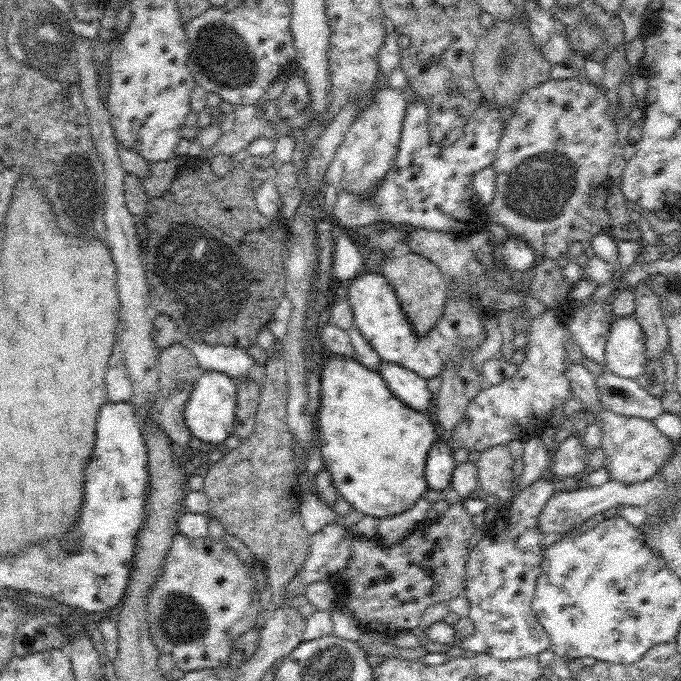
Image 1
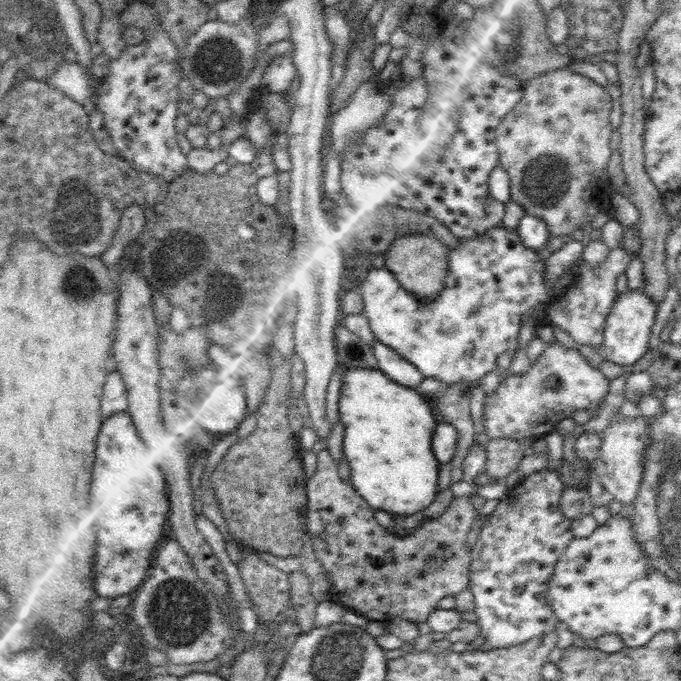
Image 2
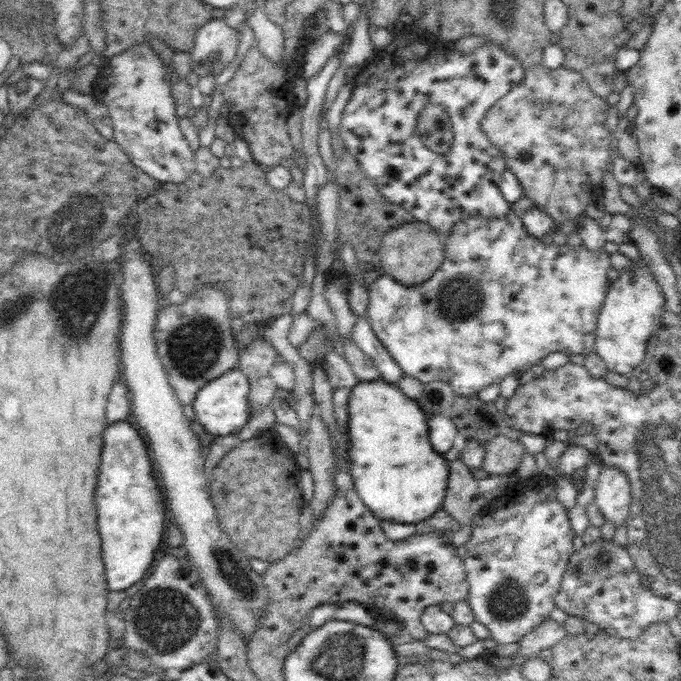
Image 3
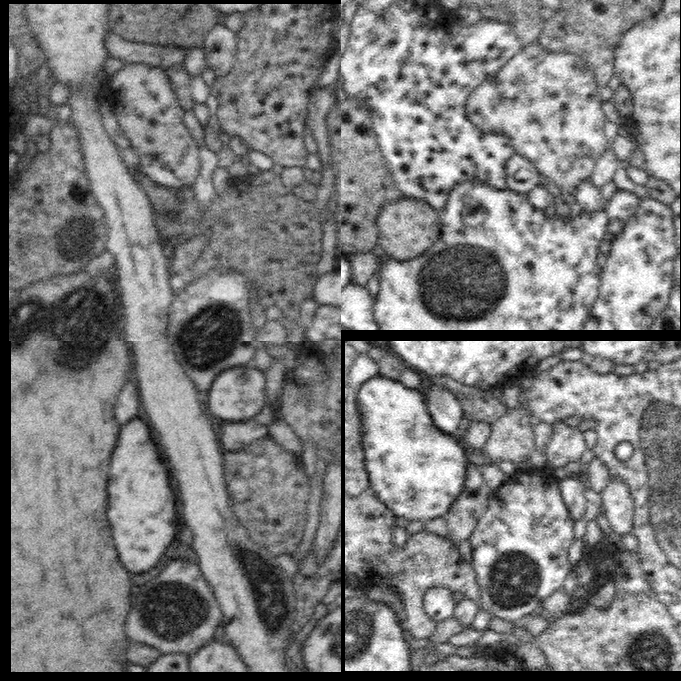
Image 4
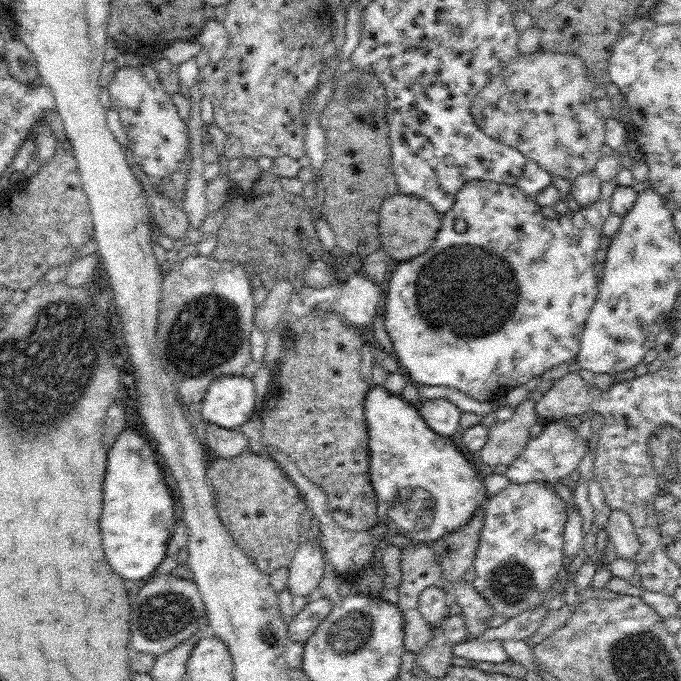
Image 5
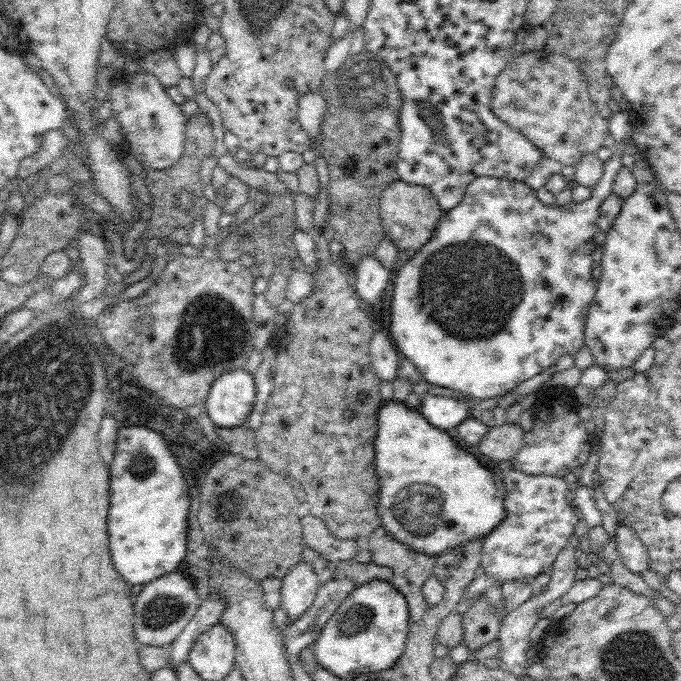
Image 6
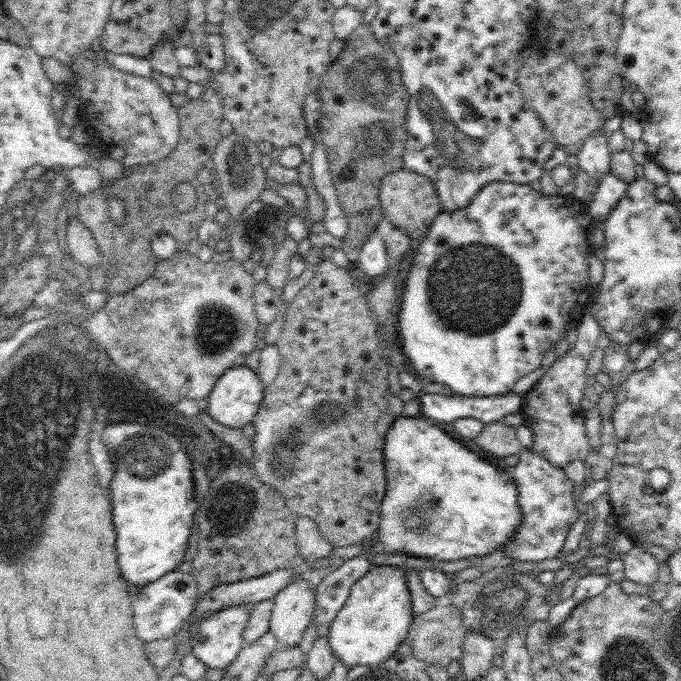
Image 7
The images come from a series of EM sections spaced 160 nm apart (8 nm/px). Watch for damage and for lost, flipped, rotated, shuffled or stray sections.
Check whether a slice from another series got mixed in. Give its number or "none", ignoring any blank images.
none

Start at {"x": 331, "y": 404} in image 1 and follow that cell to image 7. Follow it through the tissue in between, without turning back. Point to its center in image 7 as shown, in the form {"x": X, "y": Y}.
{"x": 442, "y": 502}

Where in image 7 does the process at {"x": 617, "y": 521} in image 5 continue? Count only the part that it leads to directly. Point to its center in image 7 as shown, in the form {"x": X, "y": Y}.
{"x": 640, "y": 567}

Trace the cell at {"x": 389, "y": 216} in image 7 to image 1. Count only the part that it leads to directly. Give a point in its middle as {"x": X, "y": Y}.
{"x": 422, "y": 288}

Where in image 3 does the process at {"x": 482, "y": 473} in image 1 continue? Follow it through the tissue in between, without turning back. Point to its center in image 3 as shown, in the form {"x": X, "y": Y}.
{"x": 503, "y": 456}

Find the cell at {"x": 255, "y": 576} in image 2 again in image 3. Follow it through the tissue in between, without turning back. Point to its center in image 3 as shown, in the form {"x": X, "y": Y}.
{"x": 346, "y": 558}

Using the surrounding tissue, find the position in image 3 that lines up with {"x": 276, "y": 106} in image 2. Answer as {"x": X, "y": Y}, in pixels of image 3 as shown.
{"x": 280, "y": 101}

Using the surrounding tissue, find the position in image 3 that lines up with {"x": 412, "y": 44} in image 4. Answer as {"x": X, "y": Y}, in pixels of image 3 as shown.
{"x": 413, "y": 55}

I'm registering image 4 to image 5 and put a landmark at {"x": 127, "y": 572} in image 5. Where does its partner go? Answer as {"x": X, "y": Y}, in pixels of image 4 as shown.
{"x": 138, "y": 563}

